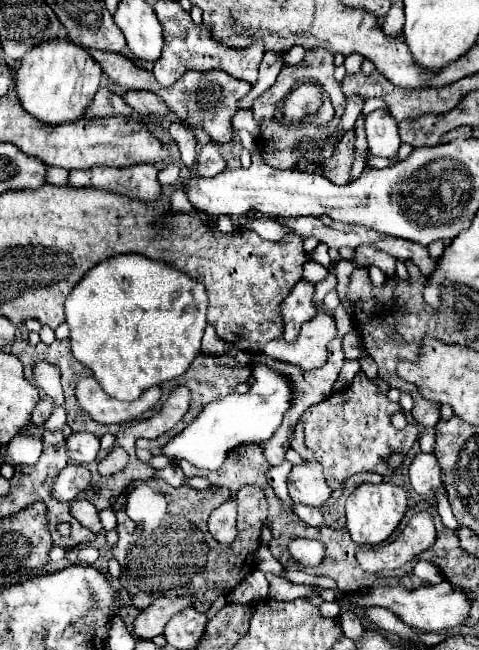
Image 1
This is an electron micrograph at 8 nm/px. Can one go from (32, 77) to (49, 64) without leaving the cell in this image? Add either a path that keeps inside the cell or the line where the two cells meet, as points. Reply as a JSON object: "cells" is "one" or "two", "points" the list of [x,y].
{"cells":"one","points":[[39,67]]}

